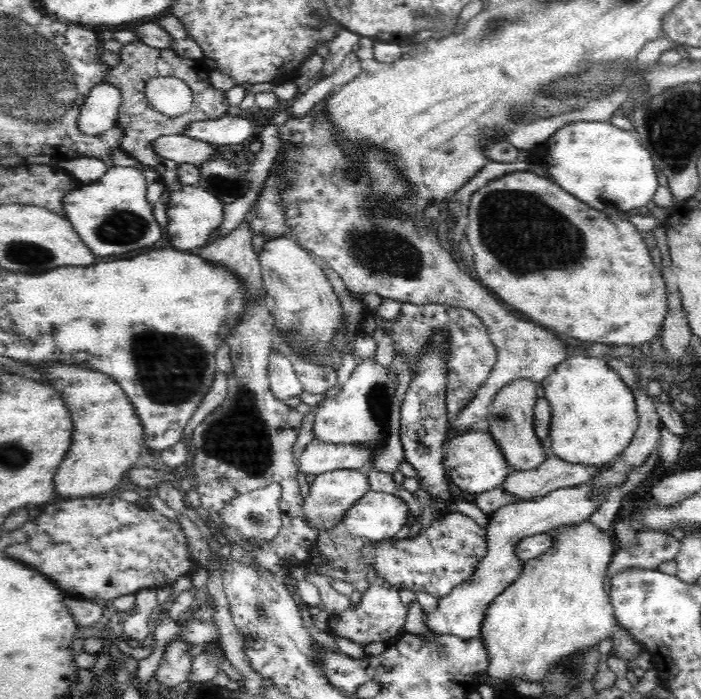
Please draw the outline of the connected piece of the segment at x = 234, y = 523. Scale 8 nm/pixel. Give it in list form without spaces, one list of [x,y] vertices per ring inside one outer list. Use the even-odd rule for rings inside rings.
[[[272,483],[246,494],[230,498],[222,506],[224,522],[230,524],[238,536],[250,540],[273,540],[282,528],[279,498],[282,487]]]

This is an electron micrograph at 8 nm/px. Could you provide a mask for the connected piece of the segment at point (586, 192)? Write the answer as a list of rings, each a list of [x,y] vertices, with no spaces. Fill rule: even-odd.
[[[582,121],[567,124],[556,130],[545,143],[548,152],[544,154],[542,164],[546,164],[546,175],[552,176],[554,183],[594,210],[616,206],[616,210],[628,212],[632,208],[645,207],[660,186],[652,155],[640,144],[634,132],[622,130],[612,123]]]

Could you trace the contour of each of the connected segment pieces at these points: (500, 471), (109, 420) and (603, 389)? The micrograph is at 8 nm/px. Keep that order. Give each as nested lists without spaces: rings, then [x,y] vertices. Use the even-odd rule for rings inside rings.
[[[468,430],[456,434],[445,447],[445,468],[450,480],[474,495],[500,486],[512,471],[500,447],[488,432]]]
[[[56,361],[55,364],[46,364],[42,368],[46,372],[46,382],[50,382],[52,384],[50,387],[54,387],[54,390],[58,390],[64,396],[60,399],[68,404],[70,418],[74,423],[71,446],[53,478],[57,497],[70,499],[94,496],[94,494],[109,494],[121,485],[122,478],[130,469],[141,464],[140,457],[146,446],[145,430],[140,424],[139,416],[136,416],[135,406],[130,402],[121,385],[116,384],[108,374],[96,369],[58,364]]]
[[[602,353],[570,357],[539,384],[552,411],[549,453],[574,464],[600,466],[632,443],[639,426],[635,396],[620,374],[610,369]]]

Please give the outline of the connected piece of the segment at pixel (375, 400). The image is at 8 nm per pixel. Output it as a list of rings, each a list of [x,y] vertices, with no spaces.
[[[372,358],[363,359],[343,384],[335,397],[318,404],[312,426],[314,439],[334,444],[362,445],[374,448],[367,468],[394,474],[404,462],[400,431],[400,404],[394,393],[398,382],[392,381],[390,370],[379,366]]]

